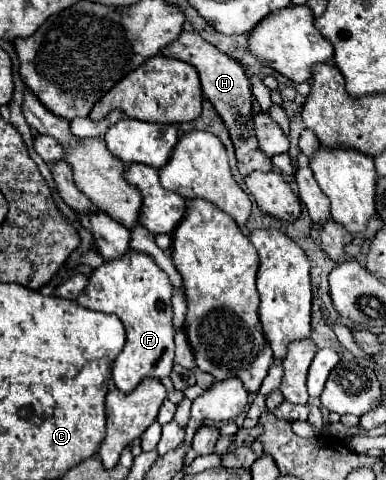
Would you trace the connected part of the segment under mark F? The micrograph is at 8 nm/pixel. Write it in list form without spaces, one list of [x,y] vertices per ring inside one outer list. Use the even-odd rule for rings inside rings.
[[[129,250],[129,254],[123,258],[101,264],[91,274],[87,290],[83,290],[83,294],[77,298],[83,308],[111,312],[125,326],[127,342],[113,364],[113,384],[123,394],[133,392],[145,378],[163,380],[171,376],[175,334],[171,320],[171,294],[173,286],[169,282],[169,276],[147,254]]]

